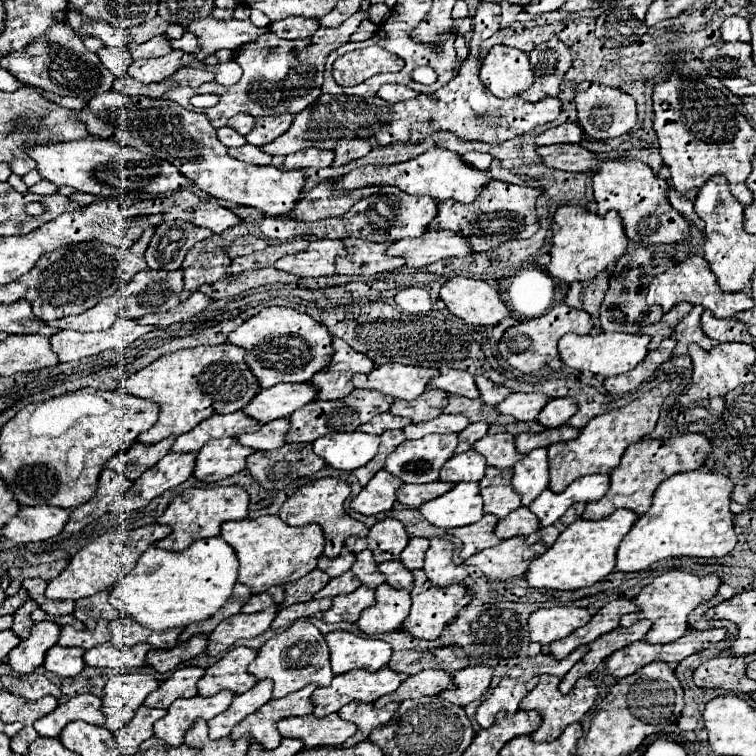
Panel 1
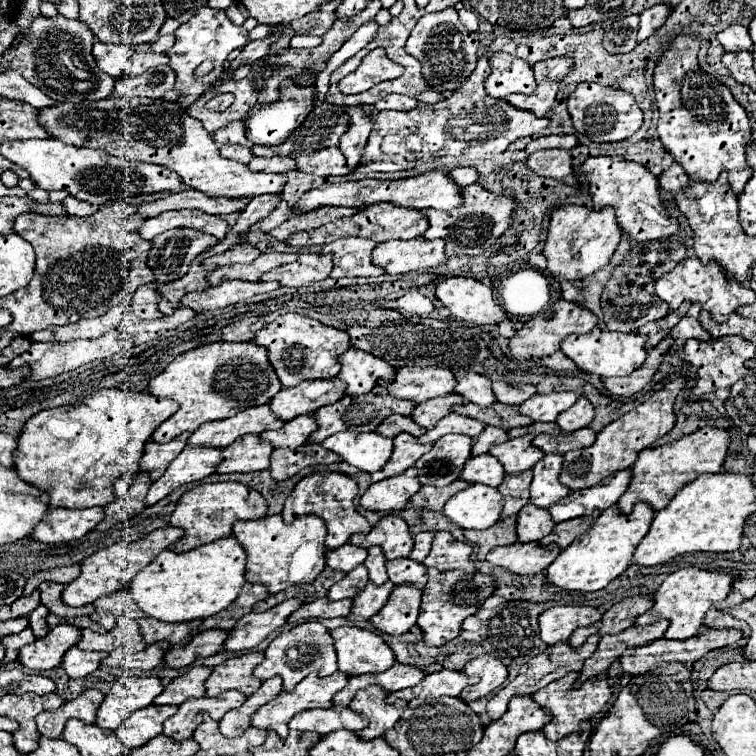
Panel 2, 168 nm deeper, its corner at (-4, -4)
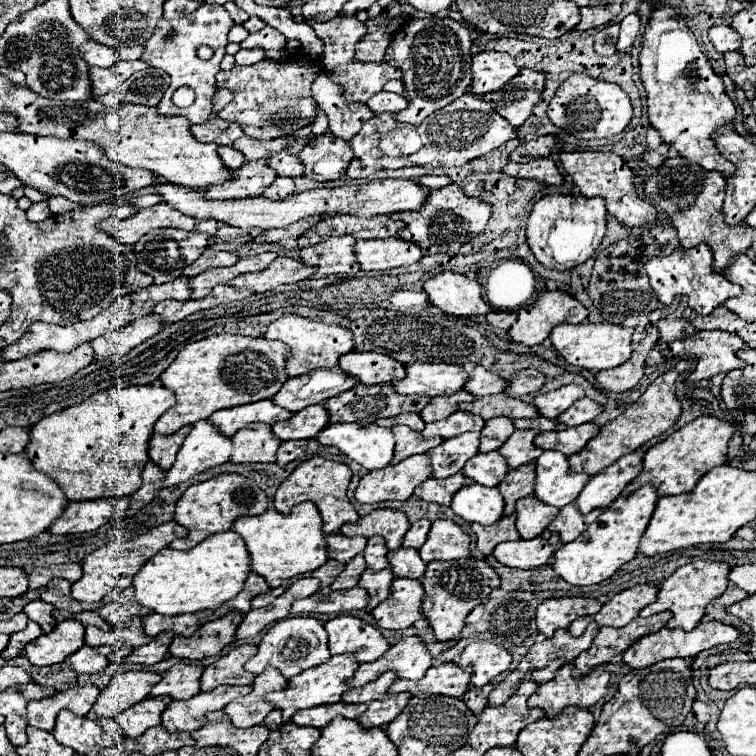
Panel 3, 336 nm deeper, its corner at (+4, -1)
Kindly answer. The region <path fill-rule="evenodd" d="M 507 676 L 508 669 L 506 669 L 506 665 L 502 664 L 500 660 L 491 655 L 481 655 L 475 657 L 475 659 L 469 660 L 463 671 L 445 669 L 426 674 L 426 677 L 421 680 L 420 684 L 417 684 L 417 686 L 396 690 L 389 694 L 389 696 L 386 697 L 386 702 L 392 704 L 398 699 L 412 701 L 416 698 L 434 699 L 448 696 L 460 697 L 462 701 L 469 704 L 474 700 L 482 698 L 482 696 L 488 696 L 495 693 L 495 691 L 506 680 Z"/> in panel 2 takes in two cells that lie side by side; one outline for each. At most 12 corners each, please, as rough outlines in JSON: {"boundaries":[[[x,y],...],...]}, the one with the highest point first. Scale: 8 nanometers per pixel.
{"boundaries":[[[491,655],[469,660],[463,671],[479,677],[459,696],[466,704],[495,693],[508,676]],[[464,671],[426,674],[417,686],[392,692],[398,699],[459,697],[479,677]]]}

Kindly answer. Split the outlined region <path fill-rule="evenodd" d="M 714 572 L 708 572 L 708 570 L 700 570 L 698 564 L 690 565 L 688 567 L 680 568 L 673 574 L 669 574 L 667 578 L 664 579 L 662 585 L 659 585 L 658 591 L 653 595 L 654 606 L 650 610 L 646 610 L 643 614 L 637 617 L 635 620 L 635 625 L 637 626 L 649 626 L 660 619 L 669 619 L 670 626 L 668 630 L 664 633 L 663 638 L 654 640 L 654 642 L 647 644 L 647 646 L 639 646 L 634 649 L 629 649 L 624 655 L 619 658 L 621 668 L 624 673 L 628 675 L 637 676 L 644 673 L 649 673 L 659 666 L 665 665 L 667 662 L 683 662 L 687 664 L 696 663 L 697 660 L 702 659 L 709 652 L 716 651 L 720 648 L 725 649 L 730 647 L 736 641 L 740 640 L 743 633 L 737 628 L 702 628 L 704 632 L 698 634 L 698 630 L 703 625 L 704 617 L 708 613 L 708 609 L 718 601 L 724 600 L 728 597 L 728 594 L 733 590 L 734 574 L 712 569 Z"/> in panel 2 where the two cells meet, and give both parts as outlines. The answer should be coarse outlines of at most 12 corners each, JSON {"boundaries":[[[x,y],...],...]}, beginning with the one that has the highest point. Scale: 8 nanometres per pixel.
{"boundaries":[[[698,564],[669,574],[635,625],[669,619],[666,639],[698,635],[734,574]],[[702,628],[686,640],[665,637],[629,649],[619,658],[628,675],[667,662],[696,663],[730,647],[737,628]]]}

